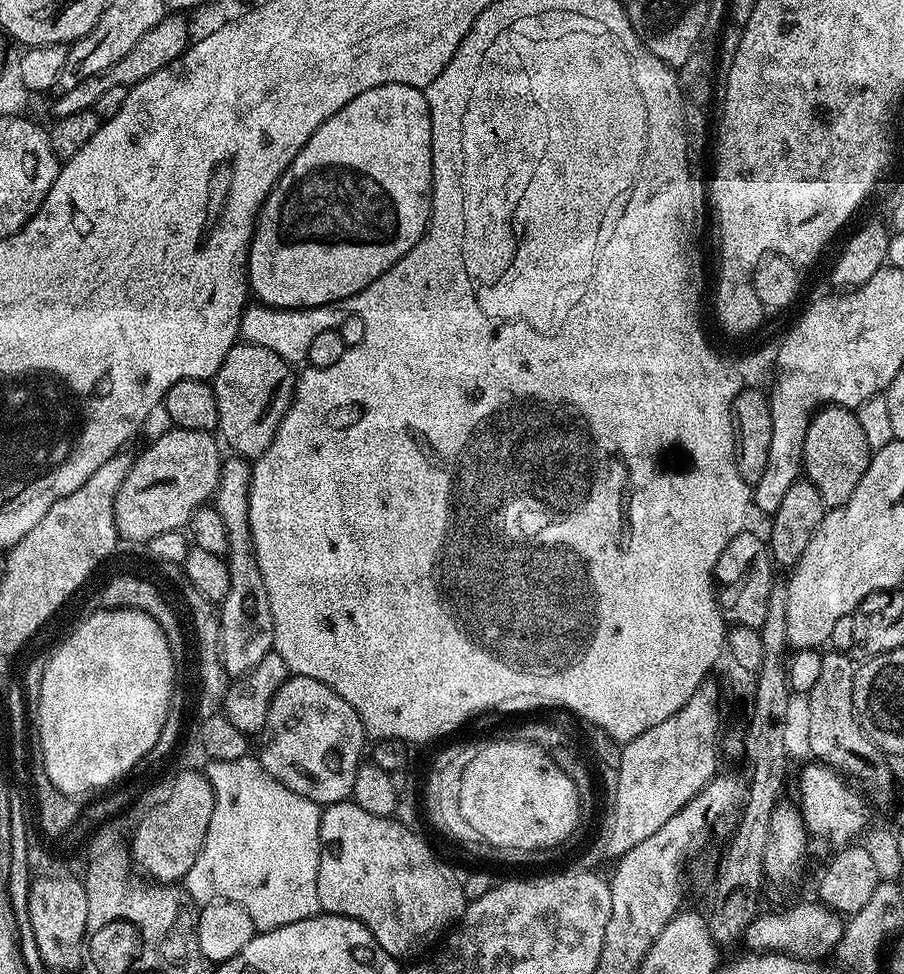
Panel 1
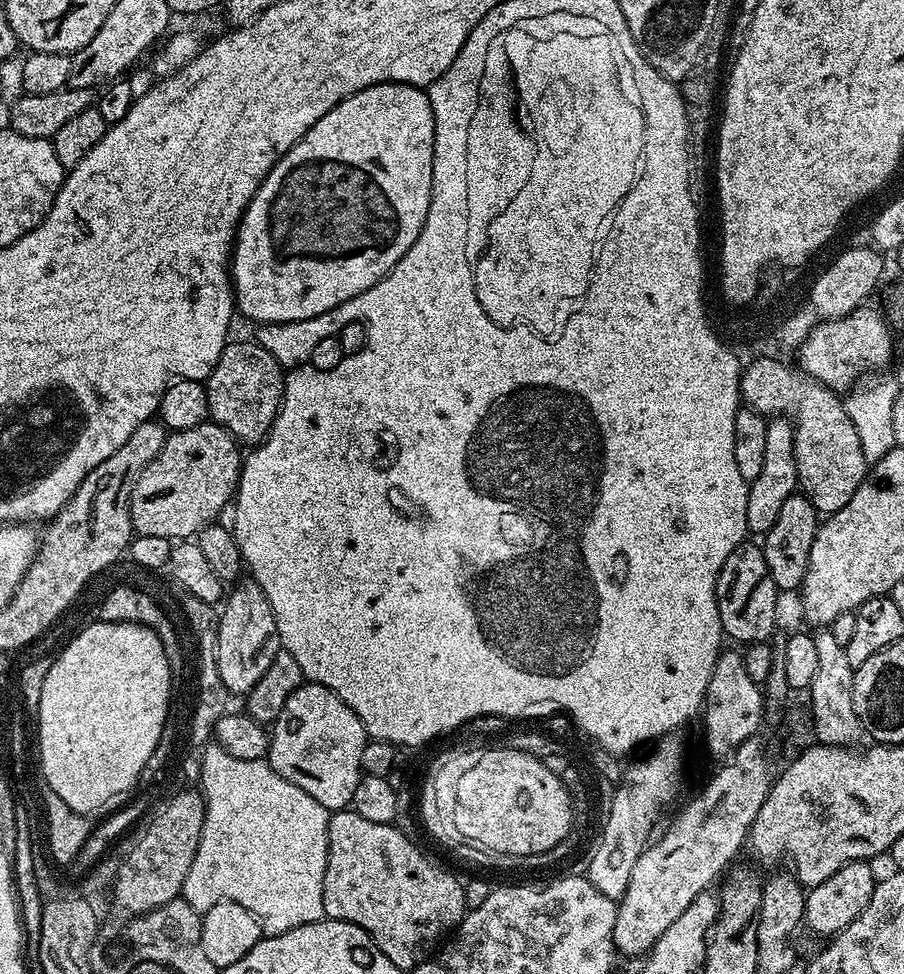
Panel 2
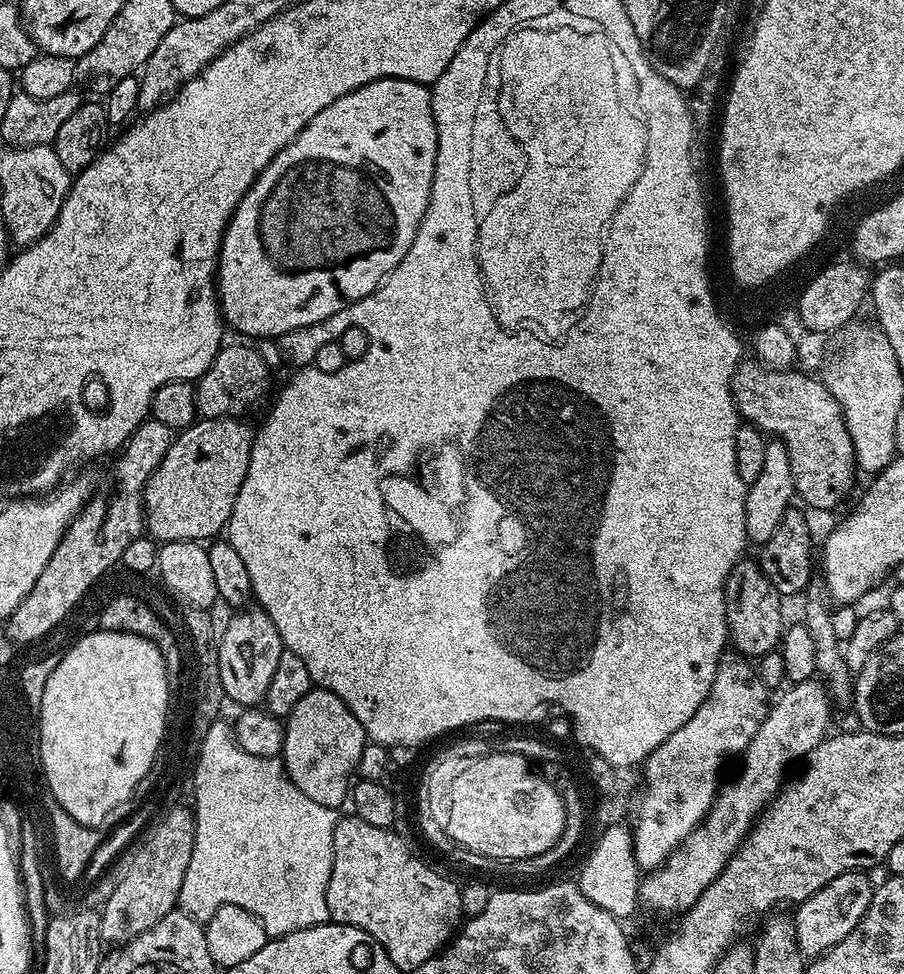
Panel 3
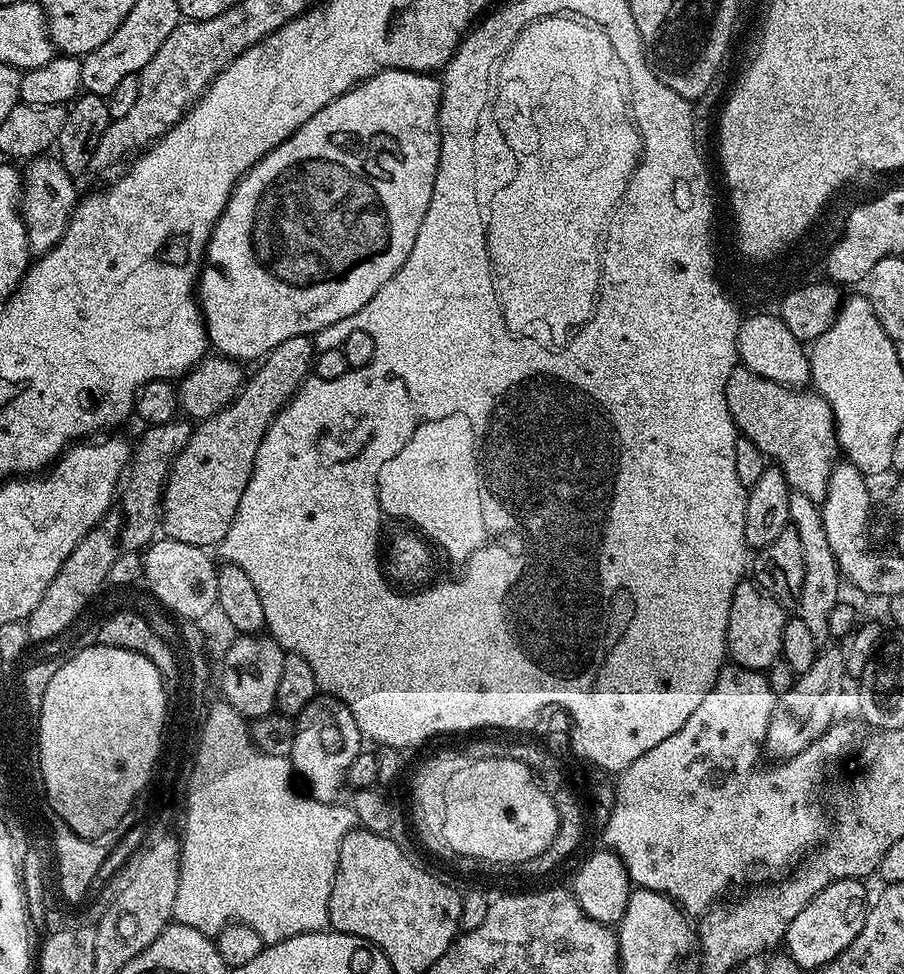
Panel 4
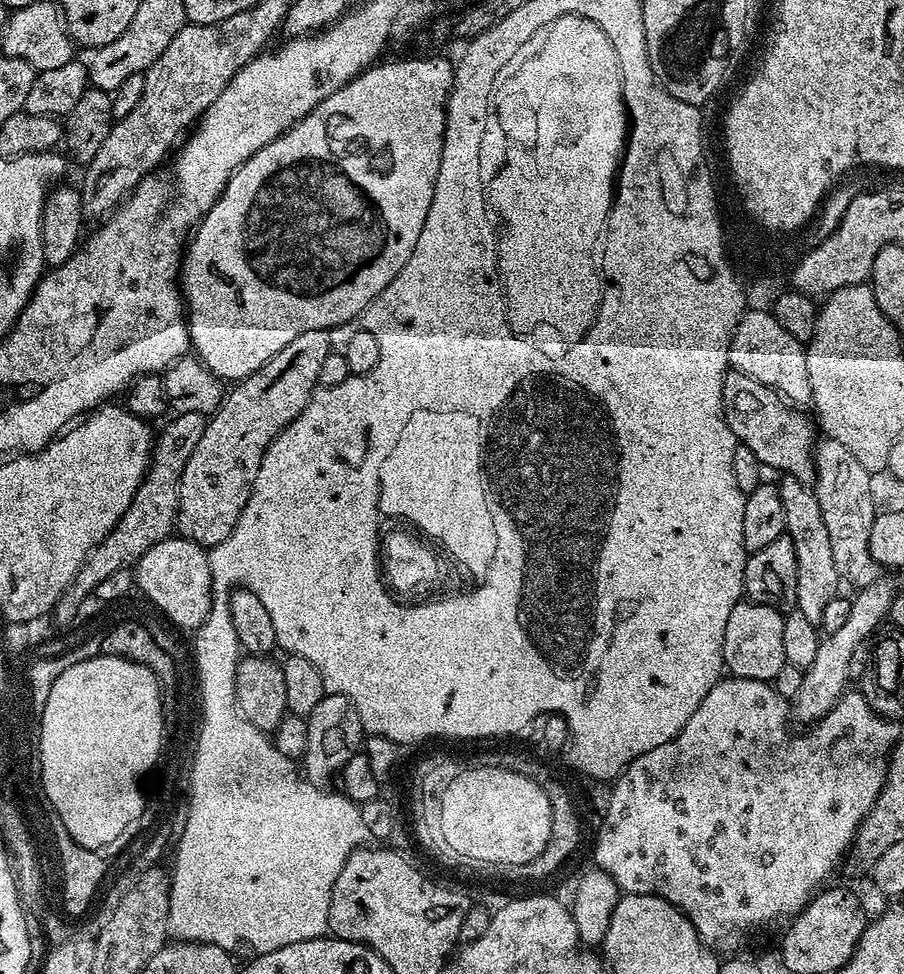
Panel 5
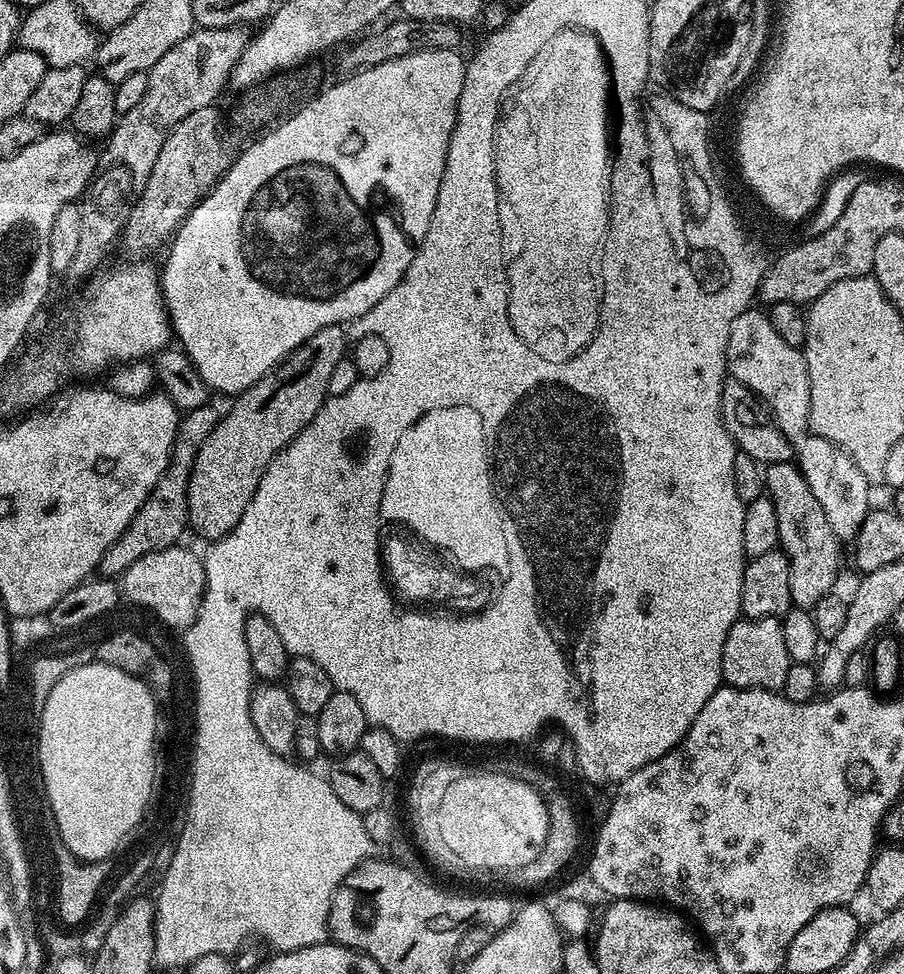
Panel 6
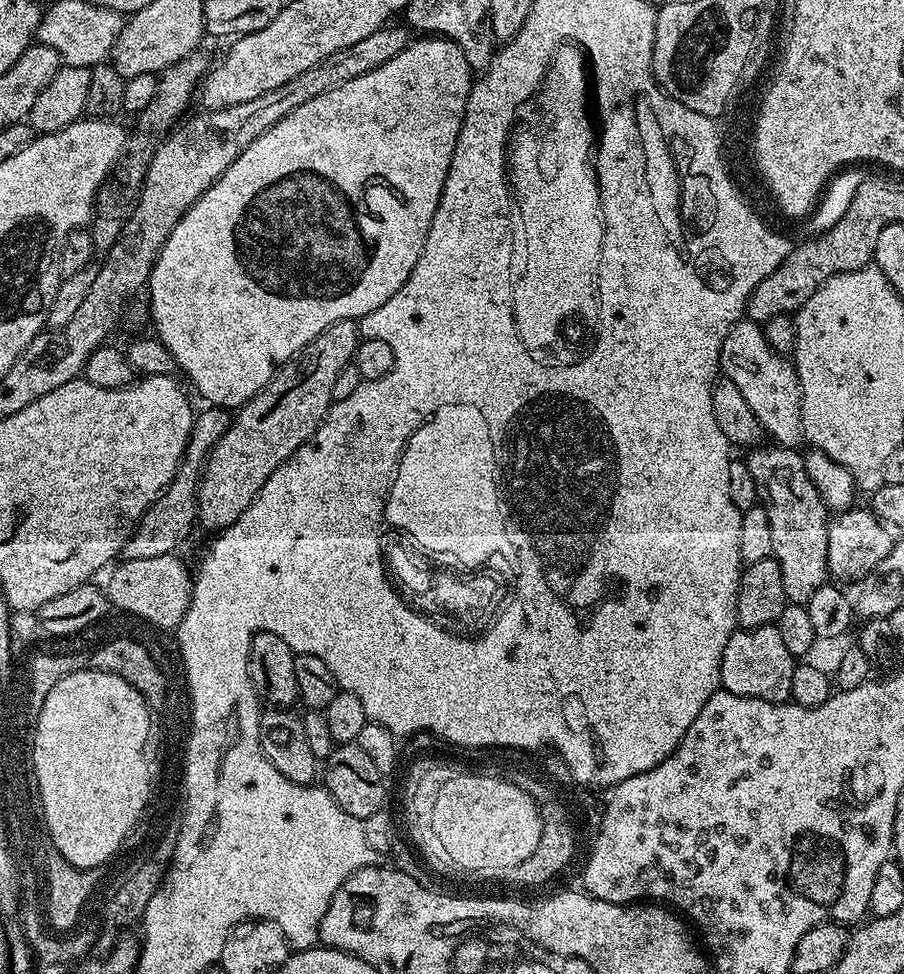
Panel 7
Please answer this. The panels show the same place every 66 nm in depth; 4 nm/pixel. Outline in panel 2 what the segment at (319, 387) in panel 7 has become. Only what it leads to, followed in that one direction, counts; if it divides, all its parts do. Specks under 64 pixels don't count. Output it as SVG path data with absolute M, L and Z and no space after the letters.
M205 422L181 432L165 435L164 445L153 460L142 470L136 487L130 493L132 527L141 536L166 538L173 542L192 538L201 528L207 528L216 516L236 495L242 467L242 448L235 436L231 436L220 424Z

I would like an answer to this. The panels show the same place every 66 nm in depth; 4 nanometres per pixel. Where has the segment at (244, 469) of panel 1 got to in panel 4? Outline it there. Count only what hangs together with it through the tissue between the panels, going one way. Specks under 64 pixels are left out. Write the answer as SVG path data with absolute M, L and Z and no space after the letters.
M240 634L237 640L225 650L228 661L224 664L224 673L219 673L218 684L224 691L223 699L239 716L249 721L263 716L273 715L278 694L278 682L282 682L282 666L285 651L277 640L268 634Z

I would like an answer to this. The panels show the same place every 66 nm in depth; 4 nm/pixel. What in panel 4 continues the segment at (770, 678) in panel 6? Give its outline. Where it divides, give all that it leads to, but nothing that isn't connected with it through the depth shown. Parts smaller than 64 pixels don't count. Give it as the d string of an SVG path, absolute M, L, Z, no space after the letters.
M742 582L734 590L730 610L728 611L728 647L727 655L731 663L740 668L749 668L755 672L764 672L781 659L782 630L786 613L785 605L773 596L765 596L755 583Z

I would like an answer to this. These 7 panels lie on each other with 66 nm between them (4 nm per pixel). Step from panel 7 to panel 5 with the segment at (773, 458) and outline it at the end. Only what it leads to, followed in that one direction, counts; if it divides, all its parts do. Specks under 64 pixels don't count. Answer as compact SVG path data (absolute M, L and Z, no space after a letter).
M784 476L781 481L779 481L778 487L782 498L782 510L786 510L784 530L790 538L790 542L794 542L794 558L798 558L798 586L796 587L794 608L795 611L806 614L806 618L810 618L810 622L819 625L822 610L826 610L826 605L837 596L842 587L838 566L834 566L834 549L830 546L830 534L826 531L826 521L822 518L822 506L818 506L815 491L805 481L793 476Z

